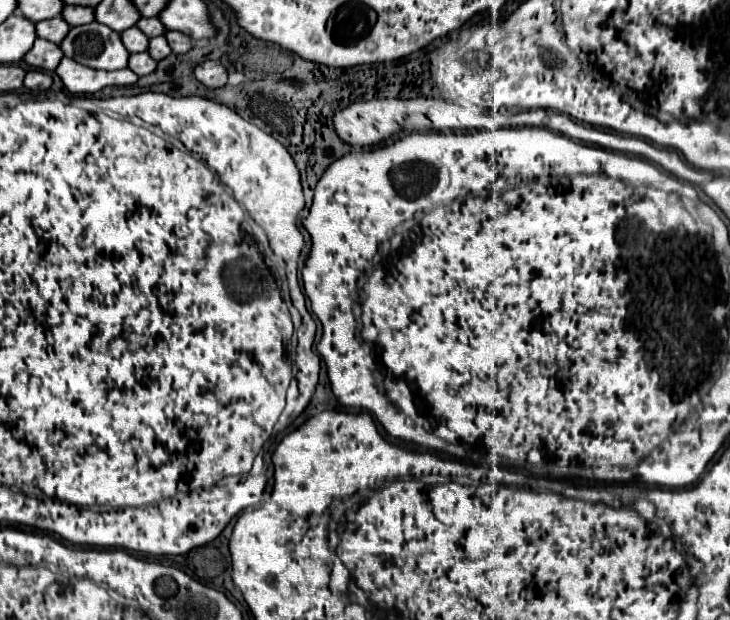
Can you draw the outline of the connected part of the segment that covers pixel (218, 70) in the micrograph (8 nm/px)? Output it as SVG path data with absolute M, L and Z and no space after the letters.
M204 61L204 63L196 65L194 77L210 89L218 89L218 87L226 85L226 69L216 61Z

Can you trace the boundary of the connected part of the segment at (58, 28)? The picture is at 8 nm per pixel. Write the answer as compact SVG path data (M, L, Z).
M54 17L54 19L48 19L48 21L38 21L36 23L36 35L46 39L46 41L52 41L52 43L60 43L66 33L68 33L68 25L64 19L60 17Z

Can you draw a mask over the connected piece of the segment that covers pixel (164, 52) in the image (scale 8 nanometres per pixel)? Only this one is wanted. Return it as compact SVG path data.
M152 37L146 51L148 51L148 55L150 55L152 59L156 59L156 61L160 61L160 59L164 59L164 57L168 57L168 55L172 53L164 37Z

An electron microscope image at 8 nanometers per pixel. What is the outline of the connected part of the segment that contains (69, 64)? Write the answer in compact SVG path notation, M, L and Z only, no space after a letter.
M62 59L54 73L60 77L64 87L74 95L92 95L108 85L132 85L138 81L138 75L134 75L128 69L98 71L84 67L72 59Z

